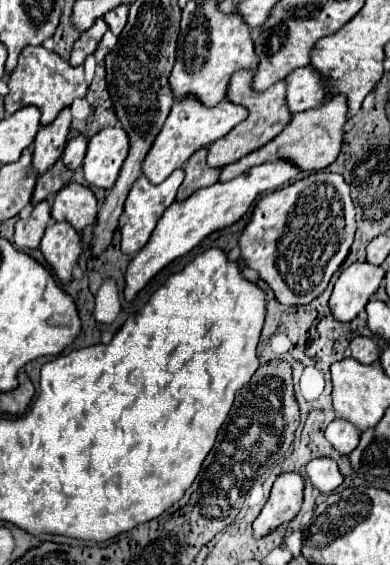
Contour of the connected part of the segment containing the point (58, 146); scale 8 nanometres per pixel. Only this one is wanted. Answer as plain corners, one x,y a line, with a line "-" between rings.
62,109
56,121
40,127
34,141
34,161
32,161
38,175
42,175
48,167
52,167
54,161
64,153
70,123
72,123
70,109

